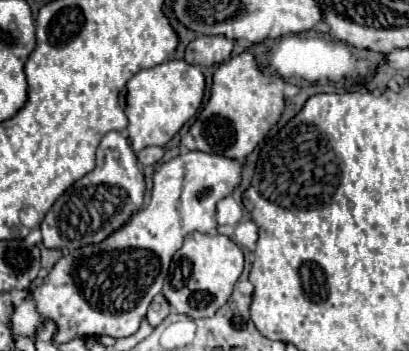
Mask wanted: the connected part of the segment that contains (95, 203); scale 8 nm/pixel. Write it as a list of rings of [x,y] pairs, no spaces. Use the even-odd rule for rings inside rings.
[[[120,131],[108,133],[98,145],[96,169],[78,179],[52,205],[42,221],[42,239],[48,249],[80,249],[86,245],[102,243],[112,233],[122,229],[134,213],[142,209],[146,181],[138,167],[136,153],[128,137]],[[88,183],[88,185],[86,185]]]

